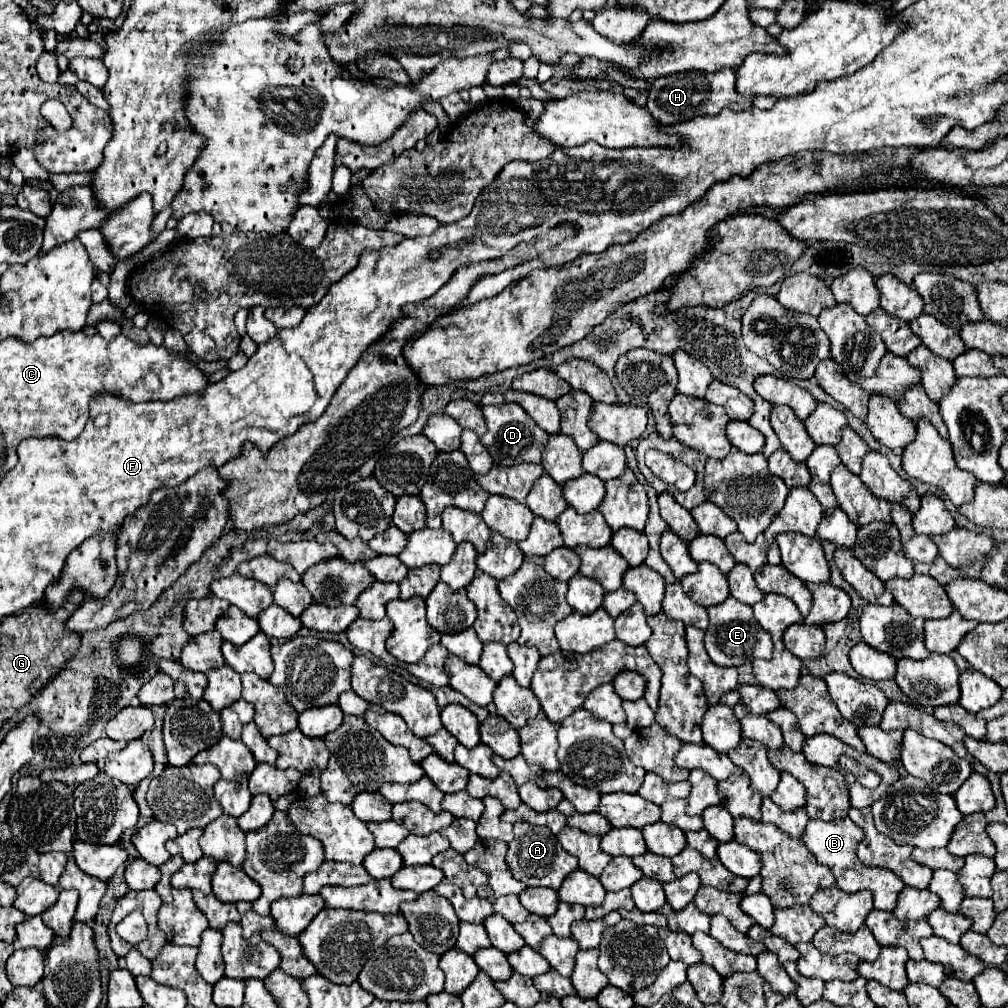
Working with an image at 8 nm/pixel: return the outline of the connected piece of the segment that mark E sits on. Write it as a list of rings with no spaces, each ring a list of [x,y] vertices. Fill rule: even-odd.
[[[733,596],[717,606],[709,606],[709,628],[705,630],[705,648],[709,658],[717,666],[741,666],[751,664],[757,658],[771,658],[773,654],[773,640],[771,636],[759,626],[753,616],[751,606],[743,606]]]

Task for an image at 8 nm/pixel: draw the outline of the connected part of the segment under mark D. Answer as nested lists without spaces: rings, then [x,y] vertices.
[[[499,404],[499,406],[483,406],[483,416],[487,420],[487,434],[481,436],[481,442],[487,446],[491,458],[499,466],[517,466],[523,462],[541,464],[541,454],[547,444],[549,434],[541,430],[529,414],[517,404]]]

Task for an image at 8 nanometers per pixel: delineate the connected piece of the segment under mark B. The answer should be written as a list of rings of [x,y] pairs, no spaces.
[[[843,818],[843,820],[833,820],[833,822],[823,822],[823,820],[809,820],[805,834],[803,834],[803,842],[807,844],[807,848],[815,854],[817,862],[821,862],[823,866],[829,866],[829,870],[835,874],[835,882],[841,890],[845,892],[859,892],[859,890],[871,890],[873,898],[875,898],[875,908],[877,910],[887,910],[891,912],[897,904],[897,896],[903,890],[903,882],[897,874],[893,874],[891,870],[881,870],[881,868],[867,868],[859,862],[857,858],[857,844],[861,842],[861,838],[865,838],[865,832],[851,820],[851,818]]]

